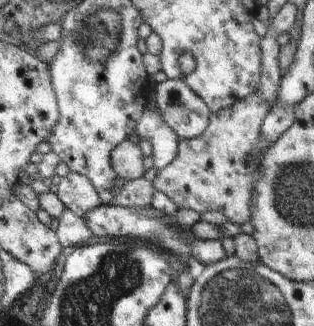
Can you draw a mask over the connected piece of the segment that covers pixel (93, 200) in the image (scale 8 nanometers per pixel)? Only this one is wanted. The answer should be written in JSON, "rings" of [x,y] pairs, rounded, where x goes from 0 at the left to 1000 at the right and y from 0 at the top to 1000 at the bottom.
{"rings":[[[223,525],[210,540],[197,540],[178,595],[207,638],[258,669],[325,629],[306,577],[258,531]]]}

